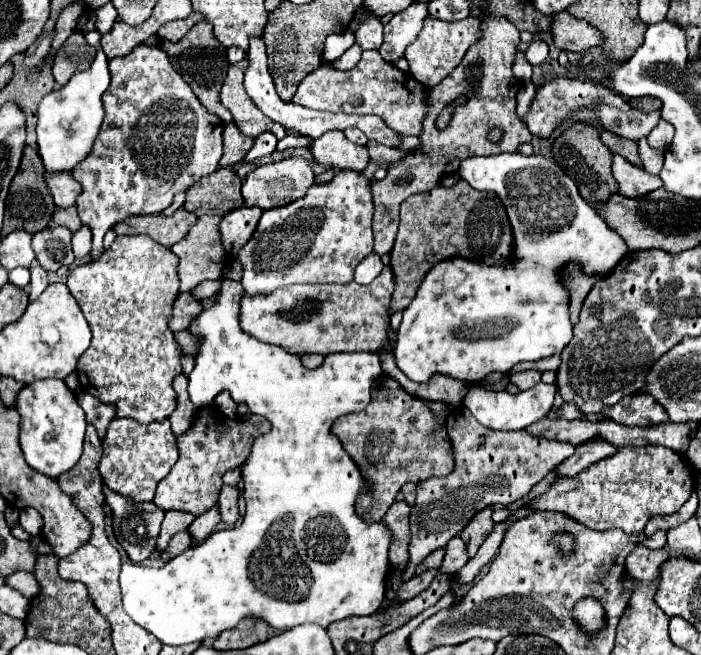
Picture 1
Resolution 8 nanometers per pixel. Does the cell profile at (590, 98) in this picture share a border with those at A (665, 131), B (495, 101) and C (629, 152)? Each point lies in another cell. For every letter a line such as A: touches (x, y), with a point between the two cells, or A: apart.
A: touches (653, 128)
B: touches (527, 127)
C: touches (618, 135)

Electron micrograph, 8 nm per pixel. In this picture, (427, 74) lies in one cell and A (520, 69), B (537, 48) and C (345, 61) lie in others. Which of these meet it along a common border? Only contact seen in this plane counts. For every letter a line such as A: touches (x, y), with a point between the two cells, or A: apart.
A: apart
B: apart
C: apart

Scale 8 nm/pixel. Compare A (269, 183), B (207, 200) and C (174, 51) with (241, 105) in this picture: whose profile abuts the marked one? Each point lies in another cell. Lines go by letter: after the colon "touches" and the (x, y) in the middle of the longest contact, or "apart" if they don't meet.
A: apart
B: apart
C: touches (220, 97)

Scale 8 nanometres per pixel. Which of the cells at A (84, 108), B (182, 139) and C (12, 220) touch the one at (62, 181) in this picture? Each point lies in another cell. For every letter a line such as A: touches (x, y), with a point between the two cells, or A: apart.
A: touches (58, 173)
B: touches (80, 184)
C: touches (49, 190)

